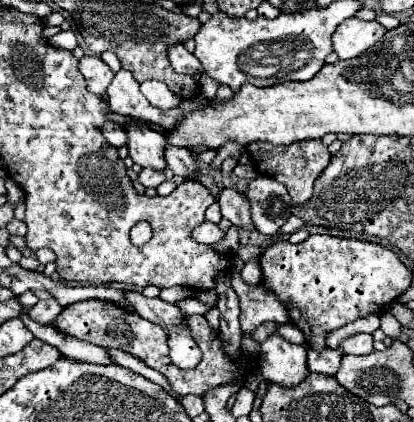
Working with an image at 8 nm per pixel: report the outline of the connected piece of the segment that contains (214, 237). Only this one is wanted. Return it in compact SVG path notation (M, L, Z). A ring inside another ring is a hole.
M204 222L204 224L200 224L200 226L194 228L192 236L194 236L196 242L202 242L202 244L214 244L214 242L220 242L220 240L226 236L226 232L220 230L218 224Z

